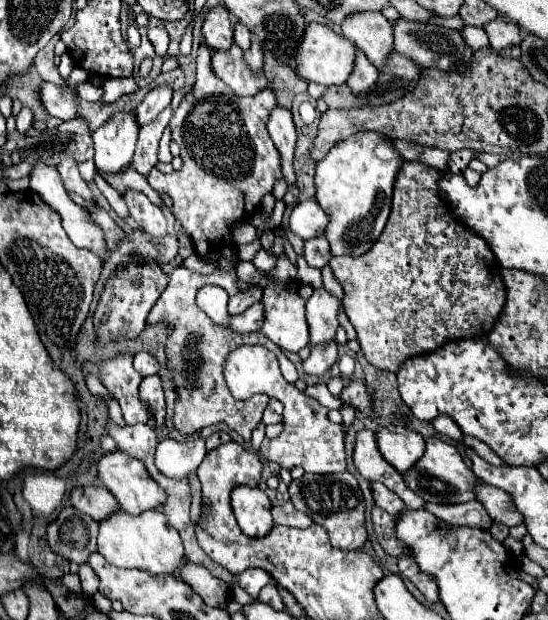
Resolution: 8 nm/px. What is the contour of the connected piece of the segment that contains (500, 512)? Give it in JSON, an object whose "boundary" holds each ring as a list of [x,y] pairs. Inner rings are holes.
{"boundary":[[[478,483],[478,501],[484,505],[492,521],[504,523],[508,527],[522,523],[522,513],[514,507],[510,495],[498,487],[490,487],[488,483]]]}

